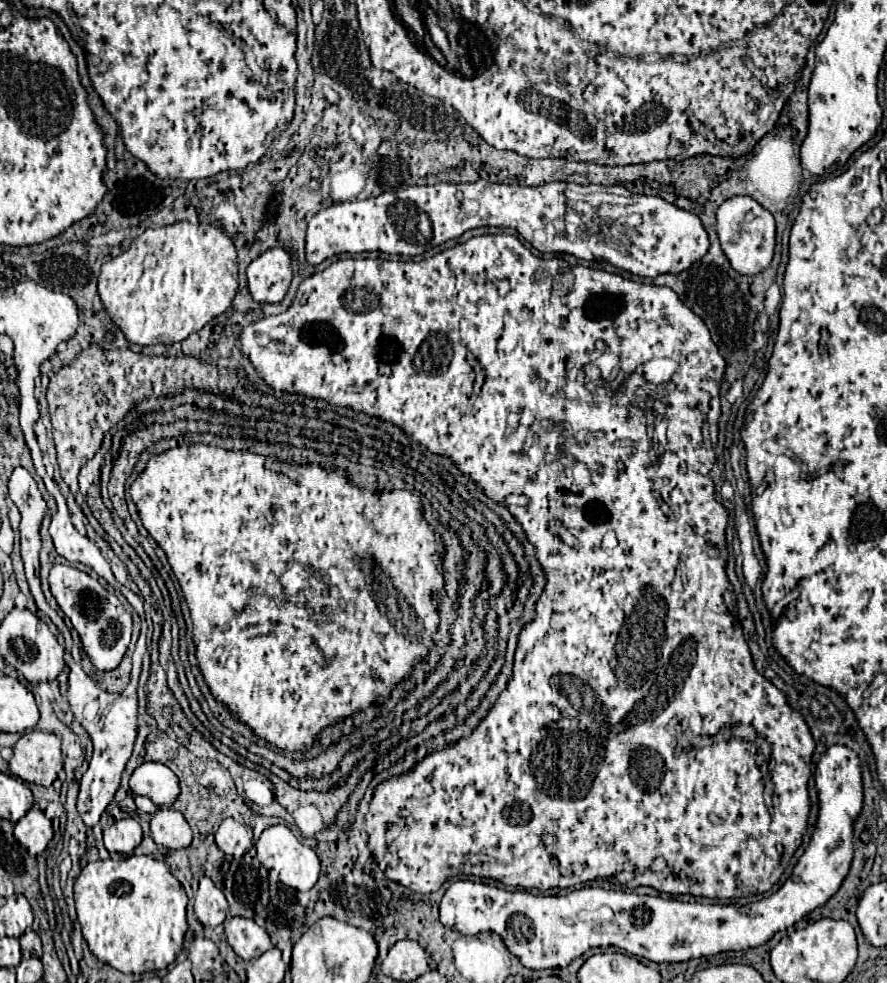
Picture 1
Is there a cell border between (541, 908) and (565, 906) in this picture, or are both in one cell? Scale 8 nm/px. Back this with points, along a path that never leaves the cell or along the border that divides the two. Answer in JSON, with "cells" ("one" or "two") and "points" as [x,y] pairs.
{"cells":"one","points":[[553,907]]}

